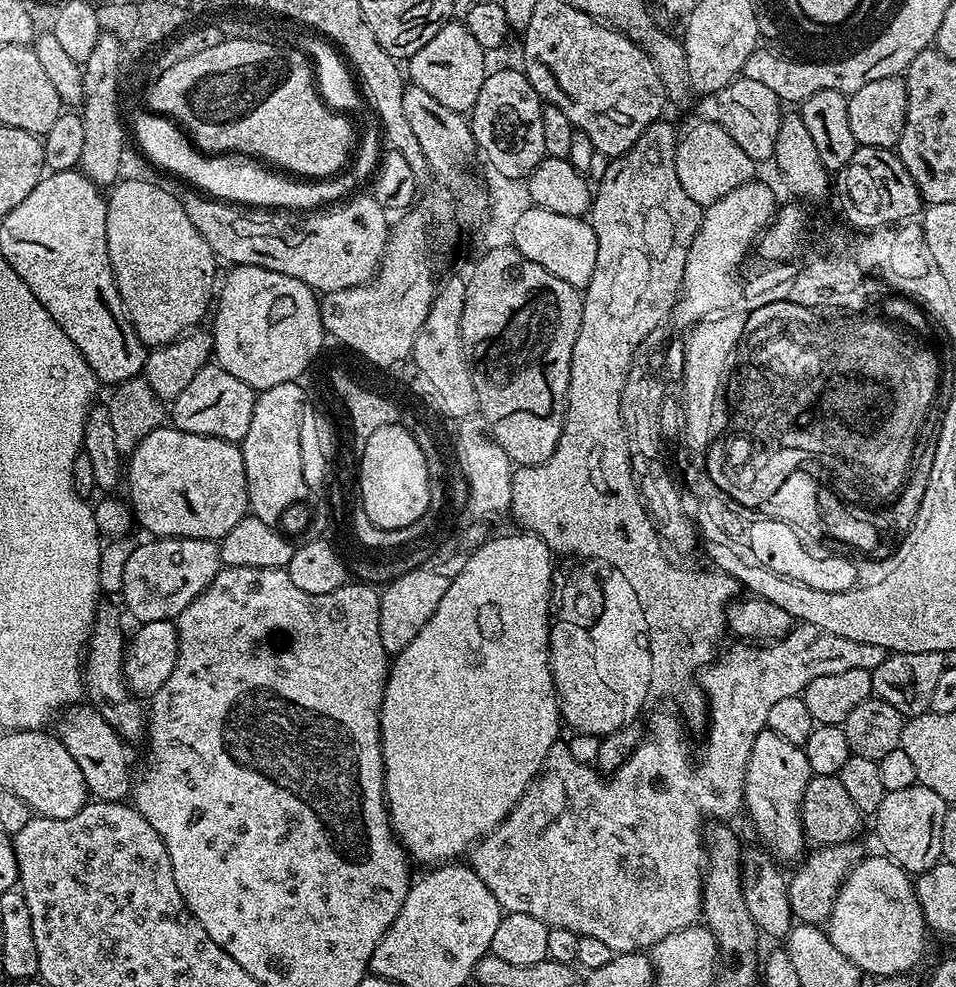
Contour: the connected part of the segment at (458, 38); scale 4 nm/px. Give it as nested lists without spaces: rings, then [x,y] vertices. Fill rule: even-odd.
[[[450,22],[422,46],[406,61],[406,76],[411,83],[422,86],[426,94],[432,95],[442,106],[450,106],[450,110],[467,113],[478,98],[478,90],[482,90],[482,82],[486,75],[484,68],[486,49],[478,46],[474,34],[463,22]]]

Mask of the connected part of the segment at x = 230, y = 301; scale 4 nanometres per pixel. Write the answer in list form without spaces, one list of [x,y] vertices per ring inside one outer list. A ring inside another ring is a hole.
[[[238,264],[227,269],[228,277],[223,277],[222,283],[218,288],[218,295],[214,300],[214,315],[211,317],[212,325],[210,331],[212,333],[212,351],[214,353],[215,363],[221,368],[225,368],[230,374],[234,374],[234,378],[239,378],[241,382],[246,382],[246,386],[257,390],[263,390],[270,386],[282,386],[283,384],[291,384],[301,379],[300,375],[307,370],[312,364],[312,359],[320,352],[320,347],[326,341],[326,333],[324,331],[324,323],[320,317],[320,300],[316,289],[306,286],[306,282],[302,282],[298,278],[290,278],[290,274],[278,274],[278,270],[266,270],[262,266],[246,266]]]

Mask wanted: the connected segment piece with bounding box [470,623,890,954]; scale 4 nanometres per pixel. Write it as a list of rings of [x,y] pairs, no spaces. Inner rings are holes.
[[[797,623],[780,640],[773,640],[763,646],[757,646],[752,642],[732,642],[728,649],[717,655],[703,669],[698,683],[706,693],[708,702],[708,722],[706,733],[708,741],[704,744],[704,753],[697,762],[688,749],[688,740],[684,737],[686,728],[675,715],[668,712],[656,712],[652,721],[648,724],[648,737],[641,739],[628,759],[617,772],[611,773],[605,779],[592,764],[583,764],[570,754],[567,743],[557,742],[550,746],[550,754],[544,759],[544,766],[538,775],[530,782],[530,786],[522,794],[522,798],[510,810],[508,817],[494,830],[490,830],[482,839],[476,841],[470,849],[470,867],[486,882],[486,890],[494,894],[494,898],[500,903],[505,913],[530,914],[530,918],[538,918],[538,922],[548,925],[549,928],[561,928],[562,930],[574,930],[576,936],[586,938],[599,938],[605,946],[610,946],[613,954],[621,952],[639,952],[652,949],[655,944],[662,942],[670,934],[674,934],[683,928],[691,928],[701,919],[704,907],[704,873],[708,863],[708,853],[704,851],[704,833],[706,823],[704,820],[716,822],[731,821],[731,816],[741,815],[744,808],[744,783],[746,782],[746,766],[750,762],[750,750],[754,750],[754,738],[765,731],[770,709],[782,698],[790,698],[803,693],[814,678],[823,678],[826,674],[843,674],[845,670],[866,670],[873,672],[878,666],[882,666],[884,659],[889,656],[889,651],[882,646],[874,646],[870,642],[854,642],[854,638],[838,638],[838,634],[830,634],[818,626]]]

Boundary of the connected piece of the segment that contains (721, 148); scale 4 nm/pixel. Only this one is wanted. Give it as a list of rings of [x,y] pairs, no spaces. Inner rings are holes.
[[[697,121],[679,139],[675,154],[675,169],[682,190],[700,207],[708,207],[726,194],[753,179],[756,162],[717,123]]]

